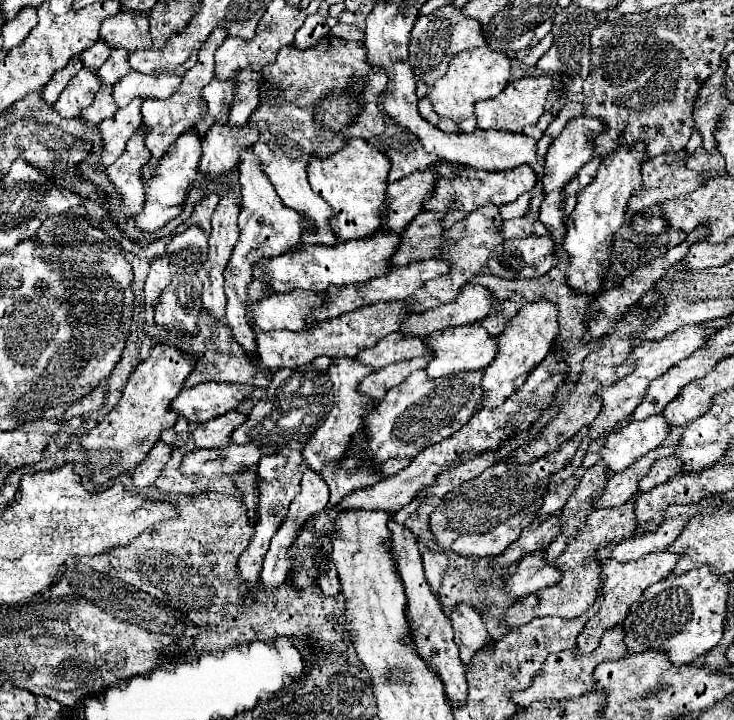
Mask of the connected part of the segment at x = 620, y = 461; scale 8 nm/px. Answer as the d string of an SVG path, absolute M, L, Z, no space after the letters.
M661 414L649 416L641 422L631 422L629 426L621 428L621 432L613 432L607 438L607 446L603 448L603 464L613 470L621 472L631 462L645 456L649 450L657 448L669 436L667 422Z

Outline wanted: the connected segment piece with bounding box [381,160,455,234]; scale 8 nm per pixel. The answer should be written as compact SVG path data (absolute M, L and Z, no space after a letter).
M443 160L435 170L413 172L403 180L391 182L387 188L387 218L381 228L397 234L403 232L423 210L423 204L433 196L437 180L451 178L453 174L455 168Z

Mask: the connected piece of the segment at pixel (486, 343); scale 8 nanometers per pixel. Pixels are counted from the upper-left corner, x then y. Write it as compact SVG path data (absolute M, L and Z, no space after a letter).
M465 324L465 326L455 326L447 328L443 332L433 332L431 336L425 338L425 342L433 348L433 360L425 368L431 378L447 376L447 374L457 374L457 372L471 372L471 370L481 370L487 368L493 358L497 356L497 340L491 336L481 324Z

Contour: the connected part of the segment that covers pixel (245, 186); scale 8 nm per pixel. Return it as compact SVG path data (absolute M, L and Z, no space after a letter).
M249 148L243 152L239 162L239 174L241 174L241 214L239 214L239 228L241 238L237 246L233 248L231 260L225 268L225 292L227 292L227 308L225 318L227 324L233 330L235 340L257 360L253 354L255 350L255 332L251 330L251 324L245 318L245 304L247 304L247 284L253 278L253 264L255 260L261 260L265 254L283 254L301 244L301 234L307 228L307 218L297 214L293 208L287 208L277 192L271 188L271 182L267 176L263 176L259 168L259 160L255 160L255 152Z

